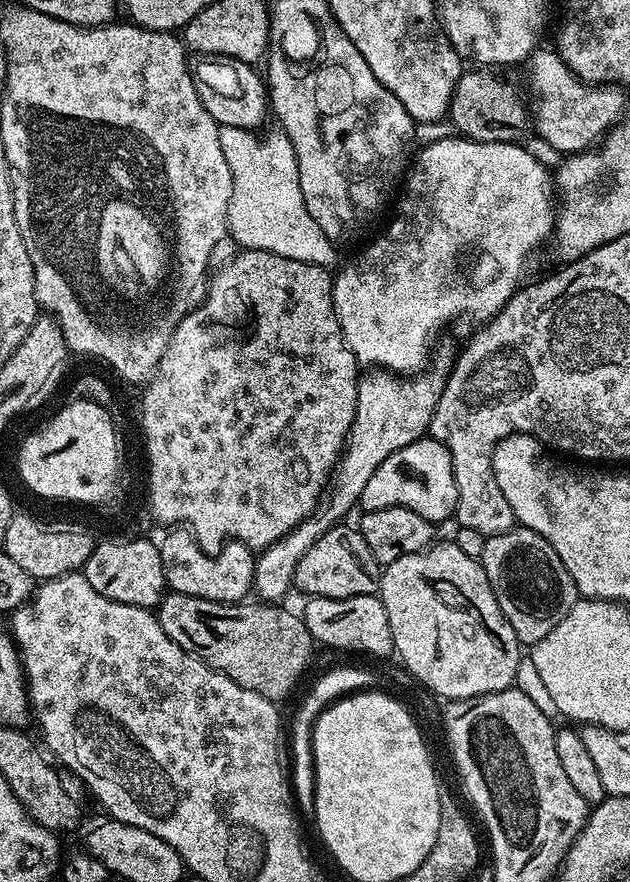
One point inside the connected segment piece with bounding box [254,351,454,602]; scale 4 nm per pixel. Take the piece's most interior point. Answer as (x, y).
(392, 410)

